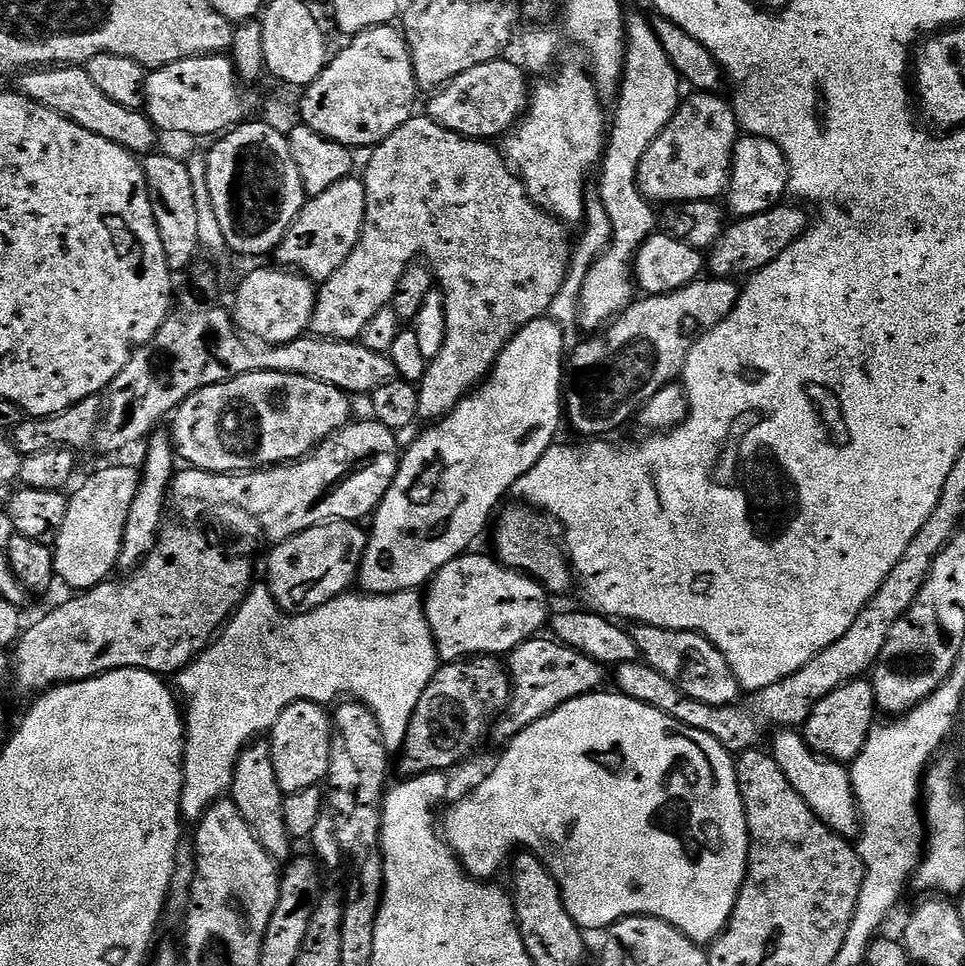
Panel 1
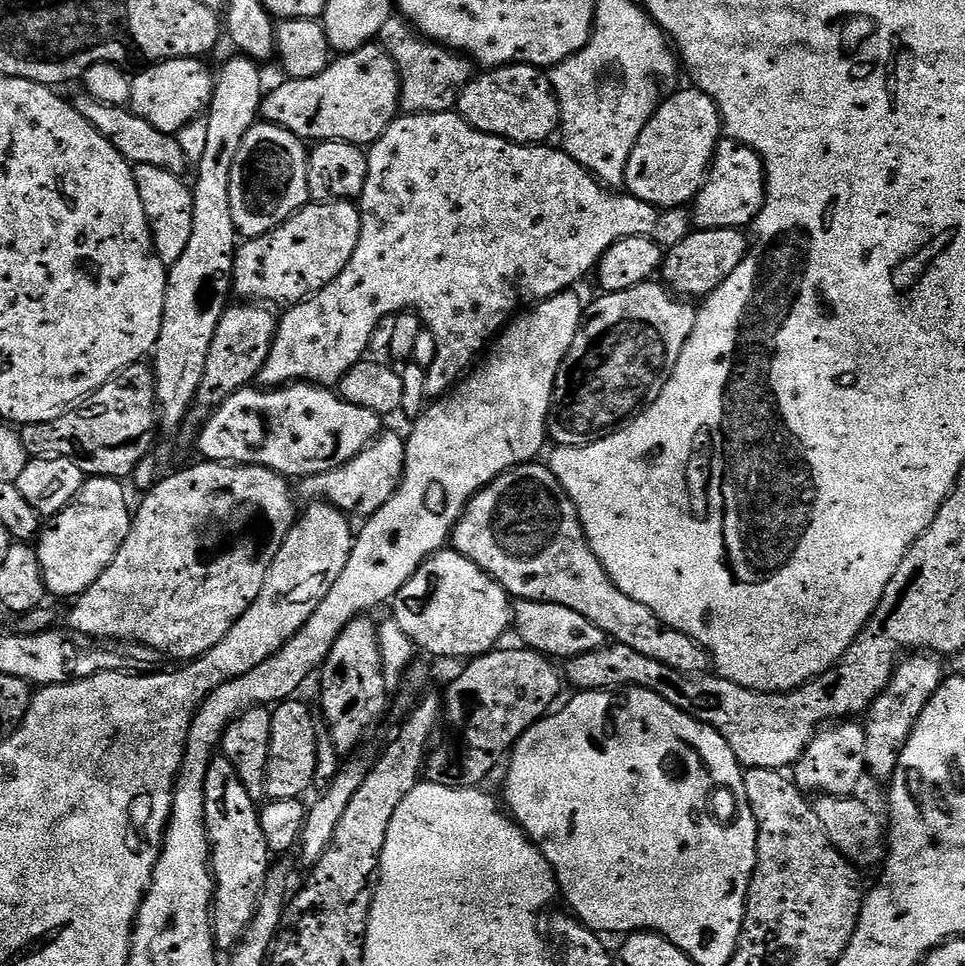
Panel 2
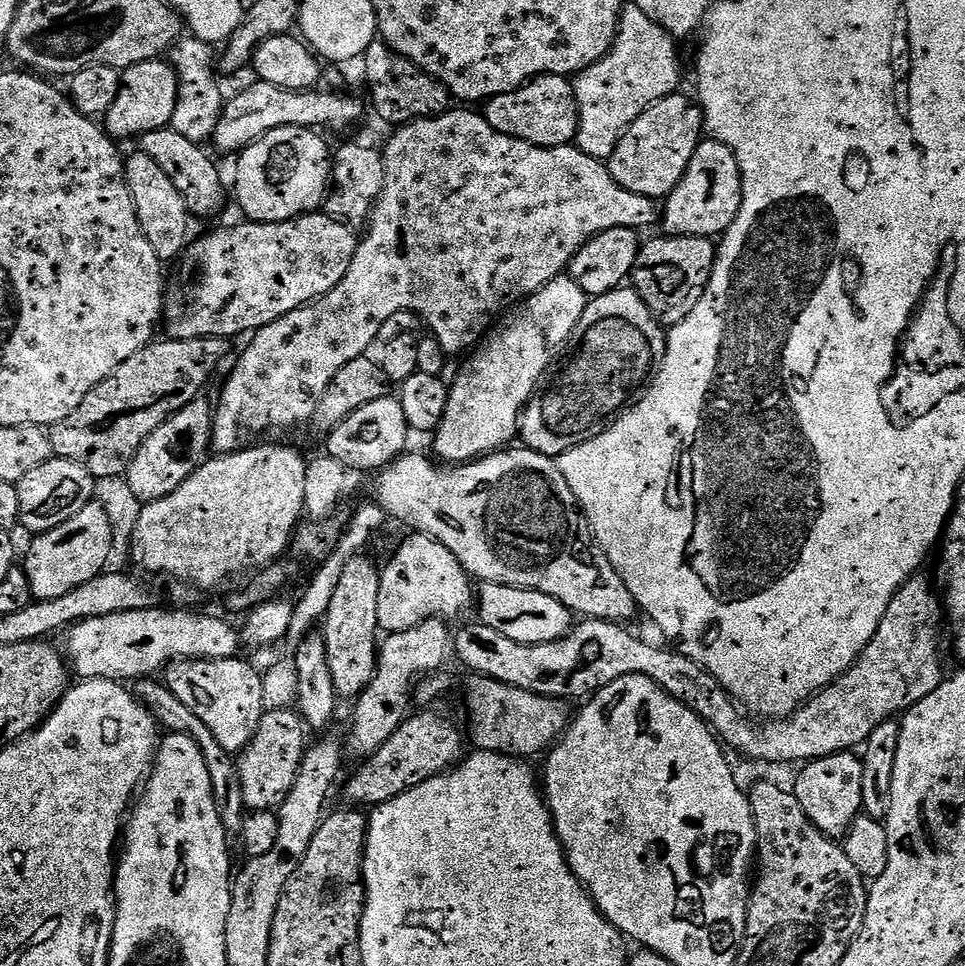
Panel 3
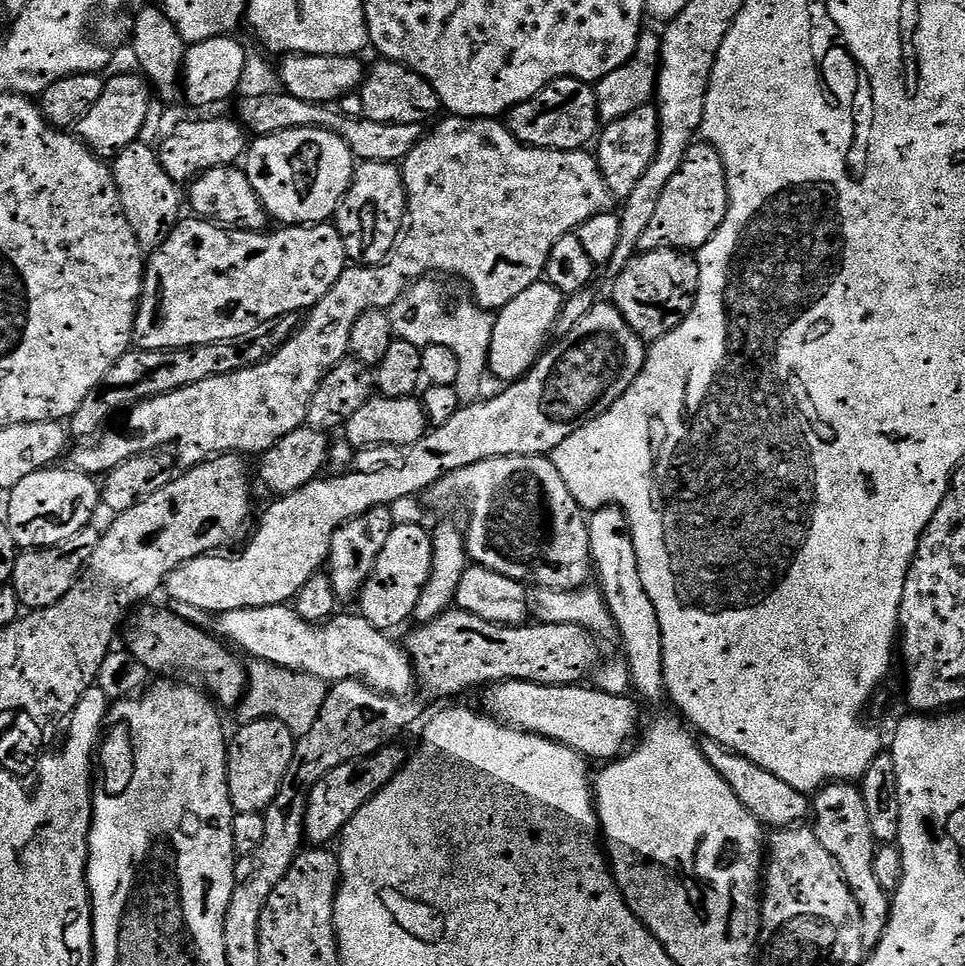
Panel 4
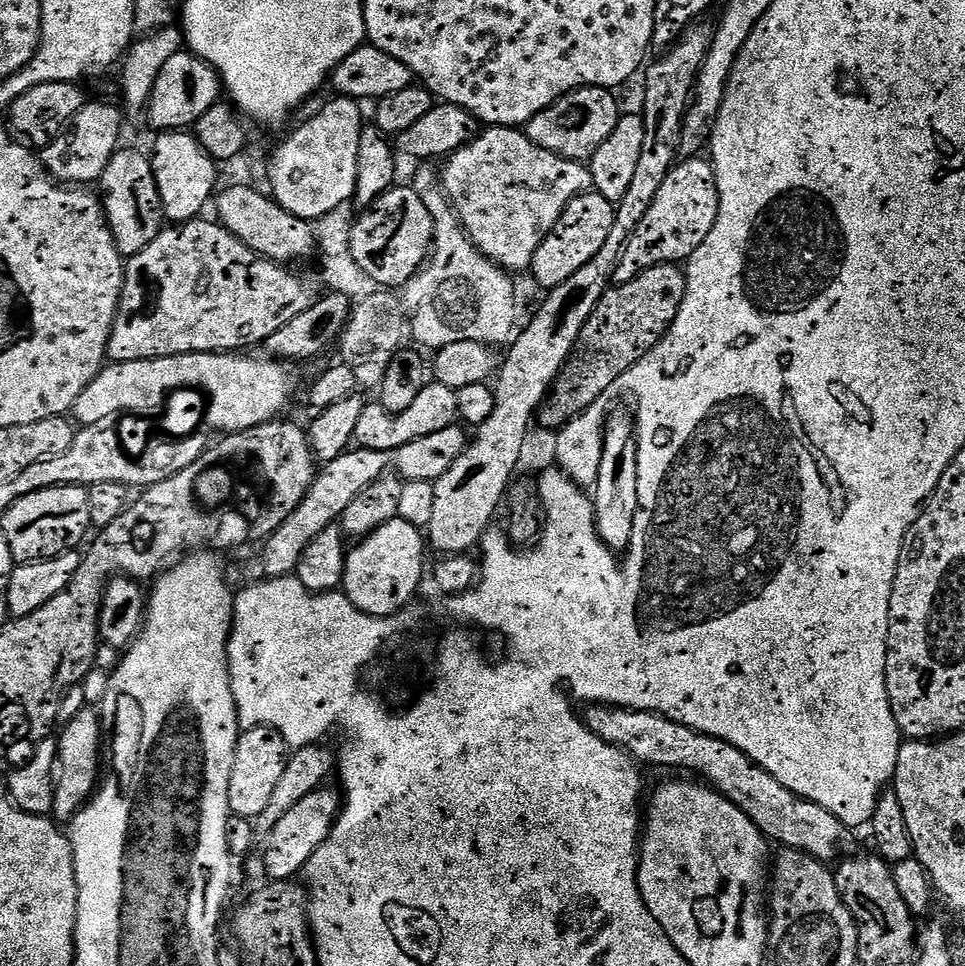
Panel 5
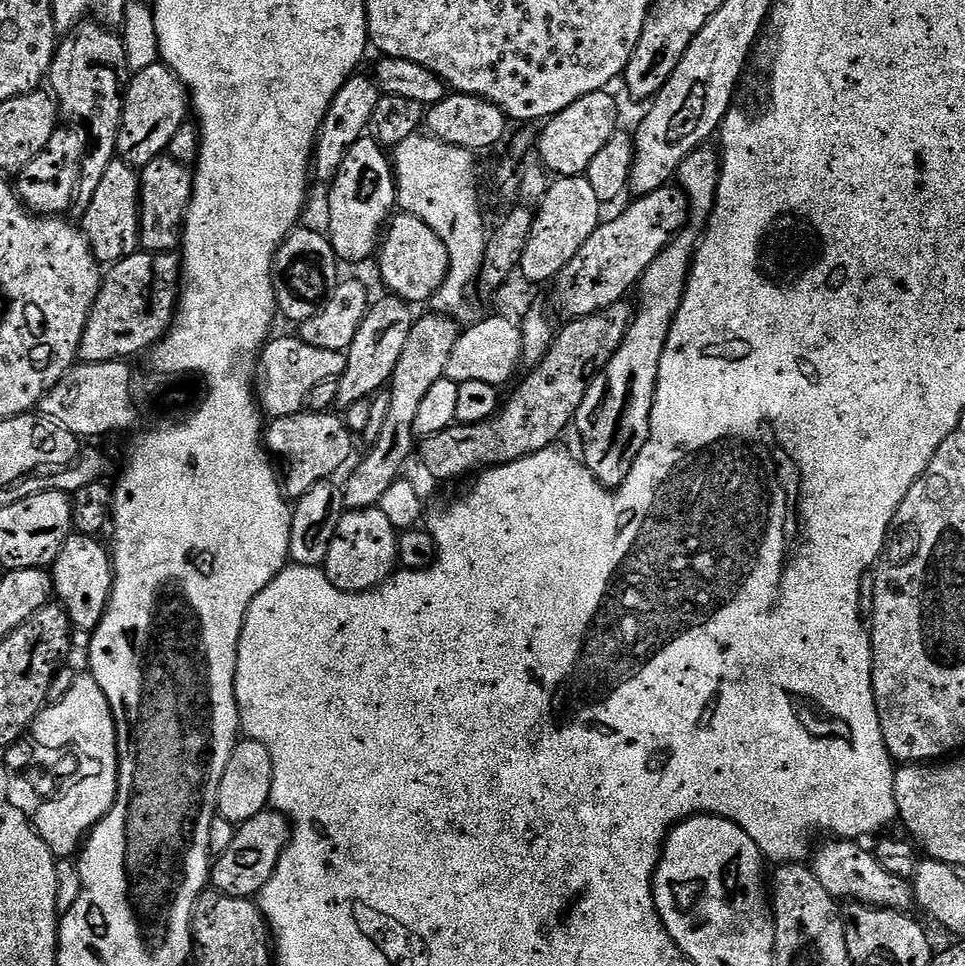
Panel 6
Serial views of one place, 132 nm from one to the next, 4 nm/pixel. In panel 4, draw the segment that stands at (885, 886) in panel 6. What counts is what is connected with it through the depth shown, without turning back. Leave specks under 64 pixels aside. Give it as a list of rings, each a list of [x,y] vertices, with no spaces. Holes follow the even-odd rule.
[[[503,680],[501,684],[489,684],[483,689],[483,707],[495,720],[509,728],[518,728],[562,746],[570,746],[570,750],[589,761],[619,760],[641,731],[640,708],[631,700],[631,695],[619,696],[595,686],[584,687],[588,686],[583,683],[531,684],[521,680]],[[710,738],[701,739],[699,746],[704,751],[704,756],[710,762],[710,766],[714,766],[714,770],[718,770],[718,774],[722,774],[726,786],[730,786],[730,790],[734,790],[734,794],[738,794],[738,802],[742,802],[742,806],[746,806],[746,810],[750,810],[750,814],[754,814],[754,818],[765,829],[775,830],[800,826],[807,821],[804,819],[809,819],[809,797],[803,792],[794,790],[794,786],[790,786],[790,782],[782,782],[782,778],[762,770],[754,762],[750,762],[750,758],[726,750]]]

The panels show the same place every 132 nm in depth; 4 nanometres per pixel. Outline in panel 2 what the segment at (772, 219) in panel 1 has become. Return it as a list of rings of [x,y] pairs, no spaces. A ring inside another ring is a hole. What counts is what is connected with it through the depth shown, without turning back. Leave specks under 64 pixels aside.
[[[723,228],[722,230],[692,230],[678,246],[667,249],[662,265],[662,280],[675,295],[681,298],[707,298],[746,258],[750,240],[739,228]]]

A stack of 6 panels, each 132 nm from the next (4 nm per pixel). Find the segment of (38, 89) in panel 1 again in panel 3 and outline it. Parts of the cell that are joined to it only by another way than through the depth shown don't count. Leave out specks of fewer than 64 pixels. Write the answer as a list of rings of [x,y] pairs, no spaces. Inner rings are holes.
[[[169,126],[139,137],[138,148],[150,158],[154,158],[156,165],[170,177],[170,182],[174,182],[178,194],[182,194],[182,202],[186,202],[193,217],[212,216],[223,210],[224,180],[220,177],[215,162],[203,152],[205,149],[201,145],[182,138],[182,134]]]

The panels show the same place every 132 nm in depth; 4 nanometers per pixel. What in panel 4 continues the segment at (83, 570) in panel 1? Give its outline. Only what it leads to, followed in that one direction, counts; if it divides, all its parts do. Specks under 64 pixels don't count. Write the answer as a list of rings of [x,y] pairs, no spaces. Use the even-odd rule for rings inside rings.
[[[92,526],[84,528],[78,534],[74,534],[74,538],[57,544],[54,548],[24,550],[17,555],[10,583],[25,609],[35,610],[50,606],[58,602],[62,594],[70,590],[70,586],[74,586],[74,582],[90,562],[90,554],[94,554],[100,541],[100,532],[94,529]]]

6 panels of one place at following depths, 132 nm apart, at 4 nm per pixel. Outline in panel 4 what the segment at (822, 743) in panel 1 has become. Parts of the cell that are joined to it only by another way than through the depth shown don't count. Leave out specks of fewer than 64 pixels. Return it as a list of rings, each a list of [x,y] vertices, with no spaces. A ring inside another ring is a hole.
[[[833,782],[824,785],[810,800],[810,812],[816,816],[814,831],[818,842],[834,857],[834,862],[842,870],[858,906],[862,910],[864,923],[864,943],[874,946],[882,938],[888,925],[888,916],[892,913],[889,892],[878,882],[874,874],[874,858],[878,847],[874,830],[870,830],[870,814],[866,810],[864,795],[852,782]]]

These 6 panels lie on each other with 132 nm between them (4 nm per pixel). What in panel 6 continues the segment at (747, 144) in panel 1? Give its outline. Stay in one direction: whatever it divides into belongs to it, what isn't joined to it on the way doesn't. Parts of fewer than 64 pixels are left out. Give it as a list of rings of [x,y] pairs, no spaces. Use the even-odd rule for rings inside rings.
[[[665,186],[645,196],[637,196],[631,202],[633,204],[625,212],[618,213],[613,220],[601,222],[594,234],[586,238],[586,246],[582,246],[556,275],[556,304],[564,318],[577,320],[625,299],[629,295],[627,292],[639,285],[650,262],[654,262],[689,223],[688,195],[679,186]]]

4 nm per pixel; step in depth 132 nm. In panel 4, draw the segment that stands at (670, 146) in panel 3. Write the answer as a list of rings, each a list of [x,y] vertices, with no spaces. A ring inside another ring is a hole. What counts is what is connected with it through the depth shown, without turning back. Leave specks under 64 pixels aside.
[[[643,104],[638,110],[626,114],[626,118],[607,121],[594,144],[594,155],[602,178],[617,201],[623,202],[634,191],[634,186],[642,179],[642,174],[654,162],[658,150],[660,123],[656,108],[652,104]]]

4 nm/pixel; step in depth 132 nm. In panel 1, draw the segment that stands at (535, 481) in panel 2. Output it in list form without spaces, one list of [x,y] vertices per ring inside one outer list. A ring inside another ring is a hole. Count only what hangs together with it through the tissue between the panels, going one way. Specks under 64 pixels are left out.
[[[515,502],[499,513],[496,524],[495,559],[507,568],[515,568],[543,586],[545,592],[568,592],[574,588],[574,569],[564,543],[564,527],[552,516],[531,504]],[[636,624],[631,629],[634,642],[640,651],[639,659],[649,664],[658,674],[670,678],[682,694],[710,706],[726,706],[741,699],[742,689],[730,670],[730,662],[700,632],[670,630],[662,626]]]

